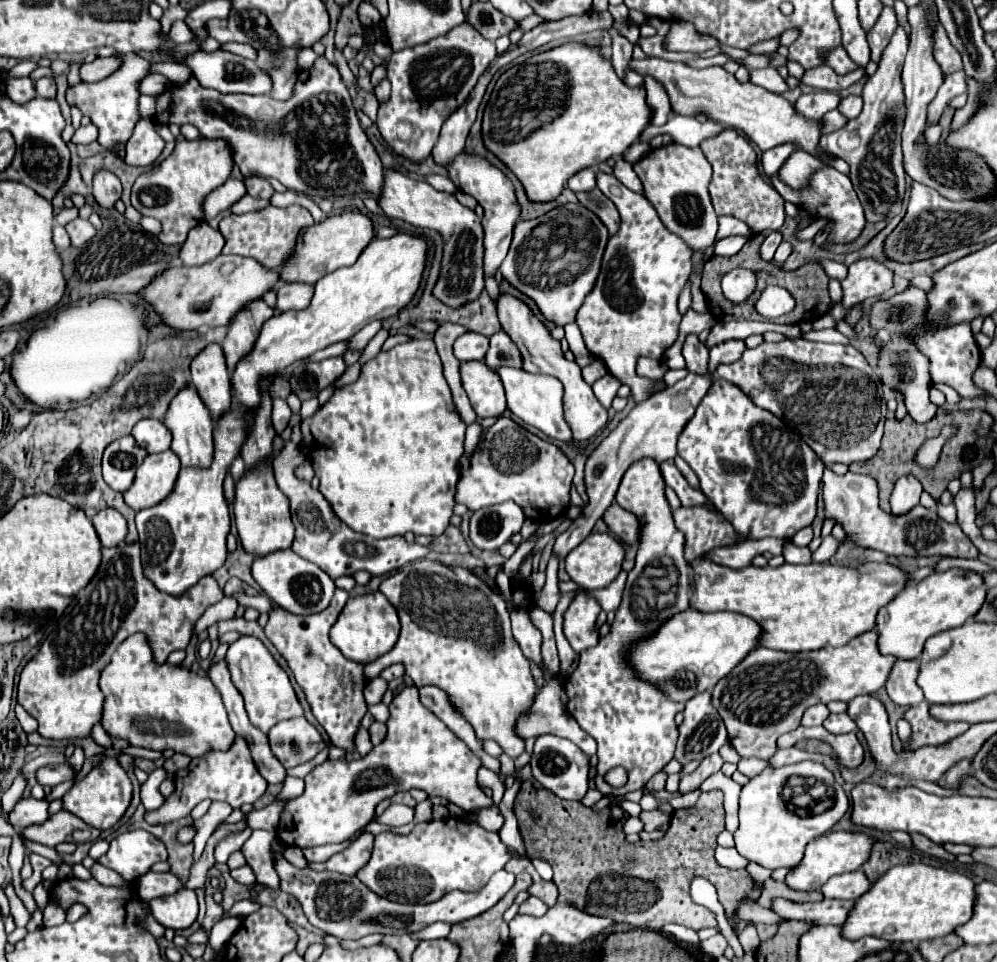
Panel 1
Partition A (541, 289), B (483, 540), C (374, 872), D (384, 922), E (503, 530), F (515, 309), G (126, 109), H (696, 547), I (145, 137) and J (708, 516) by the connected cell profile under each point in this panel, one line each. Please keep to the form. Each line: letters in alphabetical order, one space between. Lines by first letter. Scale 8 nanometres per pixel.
A
B E
C
D
F
G
H J
I

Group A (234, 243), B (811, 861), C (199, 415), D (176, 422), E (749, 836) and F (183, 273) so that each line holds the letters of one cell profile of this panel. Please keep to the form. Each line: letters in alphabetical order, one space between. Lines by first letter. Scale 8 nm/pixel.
A
B
C D
E
F

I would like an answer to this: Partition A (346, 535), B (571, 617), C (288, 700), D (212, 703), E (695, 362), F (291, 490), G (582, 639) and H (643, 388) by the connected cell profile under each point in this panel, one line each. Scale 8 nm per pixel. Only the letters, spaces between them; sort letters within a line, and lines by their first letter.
A F
B G
C
D
E
H

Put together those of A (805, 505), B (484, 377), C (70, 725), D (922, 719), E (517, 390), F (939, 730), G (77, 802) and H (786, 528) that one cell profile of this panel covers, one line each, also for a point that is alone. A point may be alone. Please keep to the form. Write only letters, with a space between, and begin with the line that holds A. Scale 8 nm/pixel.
A H
B
C
D F
E
G

